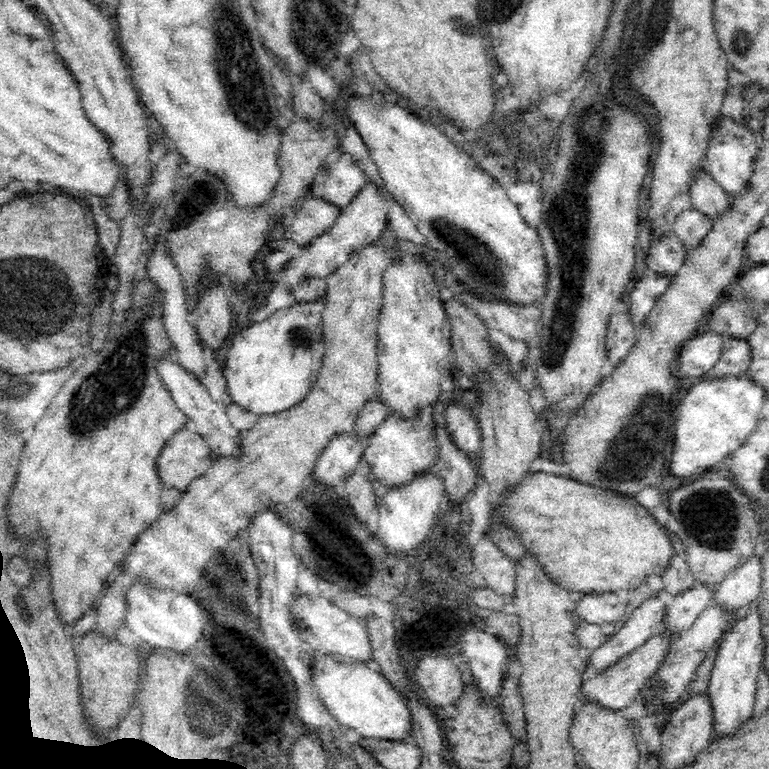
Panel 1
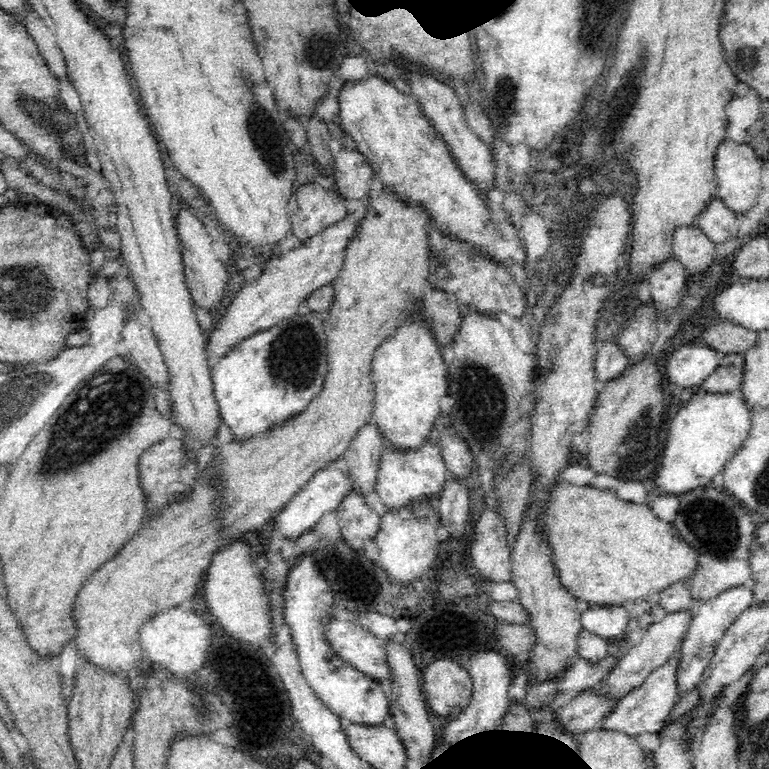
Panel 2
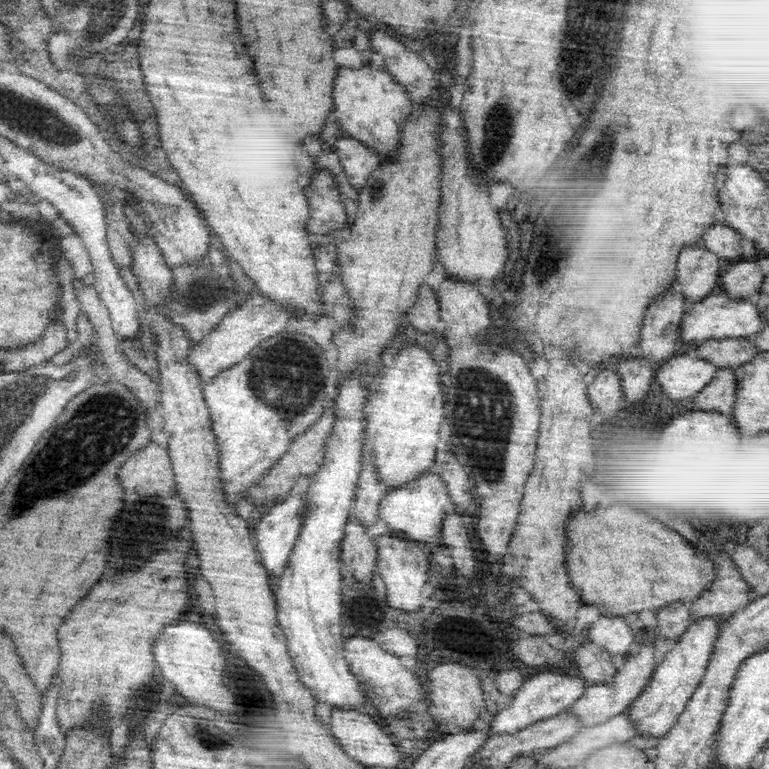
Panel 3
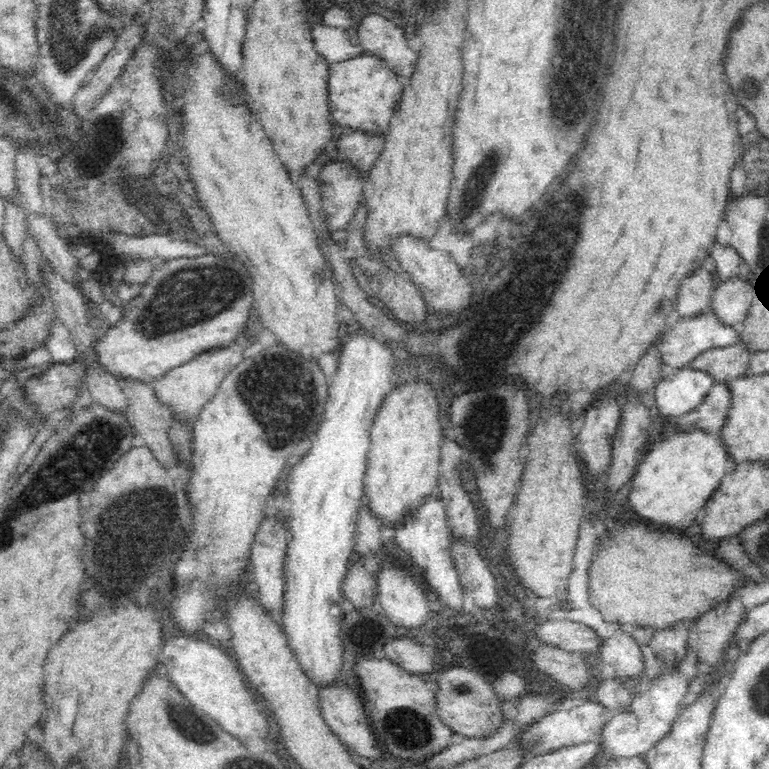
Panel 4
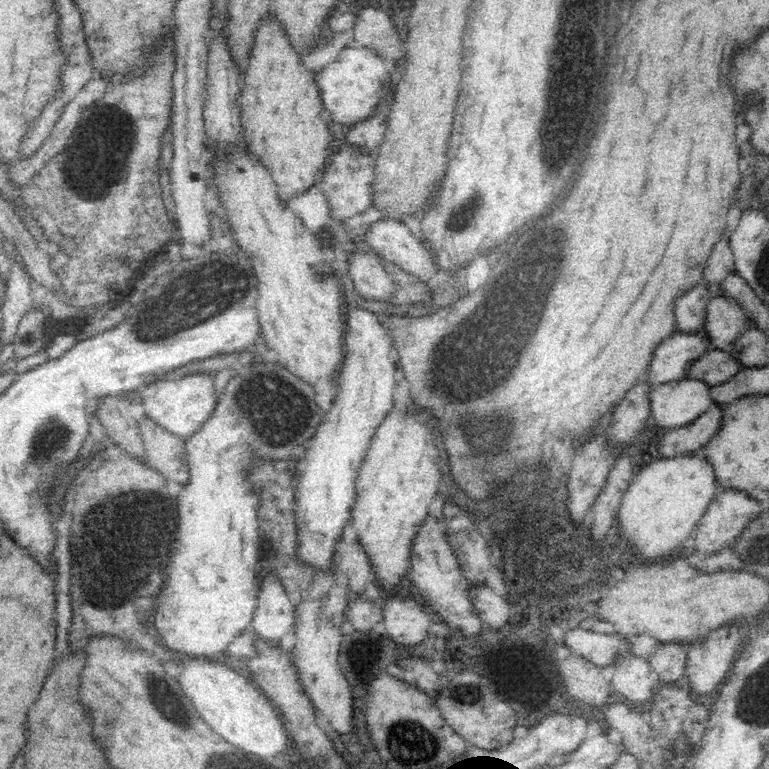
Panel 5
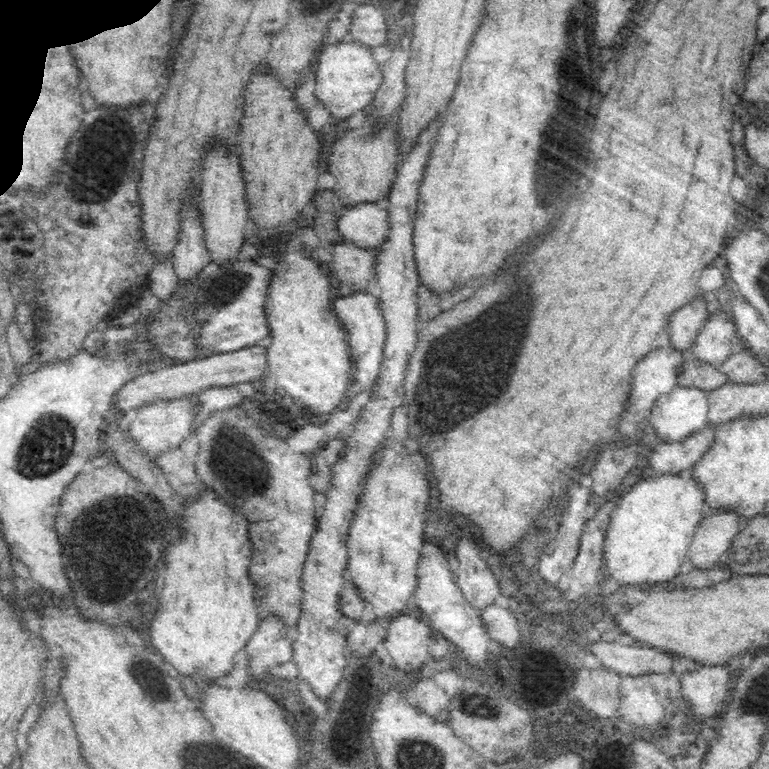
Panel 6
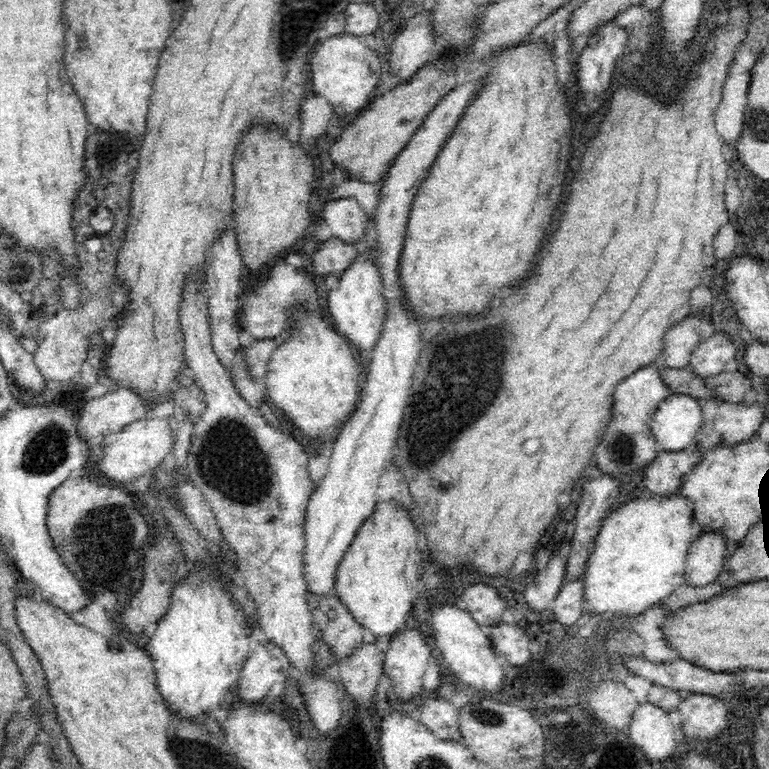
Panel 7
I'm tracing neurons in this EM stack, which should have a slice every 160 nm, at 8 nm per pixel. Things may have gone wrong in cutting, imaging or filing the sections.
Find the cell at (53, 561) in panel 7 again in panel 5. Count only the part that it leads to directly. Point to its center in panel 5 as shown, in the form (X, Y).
(194, 318)

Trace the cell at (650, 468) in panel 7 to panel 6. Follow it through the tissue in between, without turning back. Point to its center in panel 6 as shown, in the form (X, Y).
(677, 456)

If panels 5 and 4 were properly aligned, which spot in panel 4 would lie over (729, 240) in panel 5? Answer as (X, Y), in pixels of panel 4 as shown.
(729, 240)

